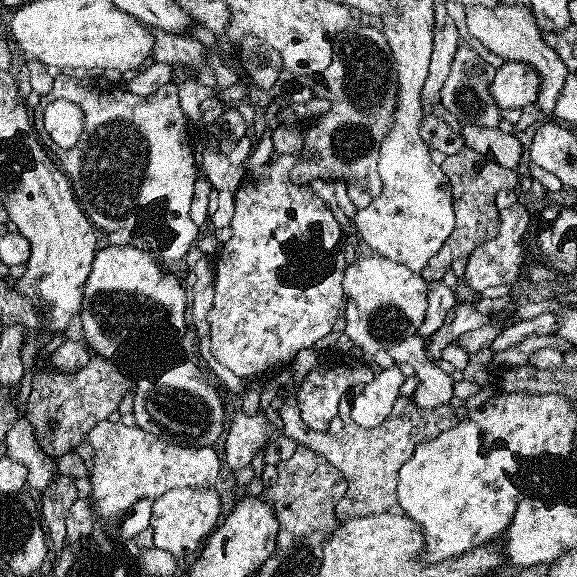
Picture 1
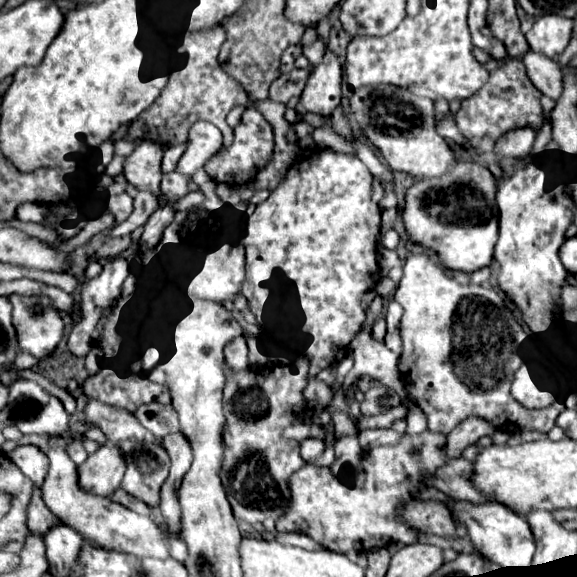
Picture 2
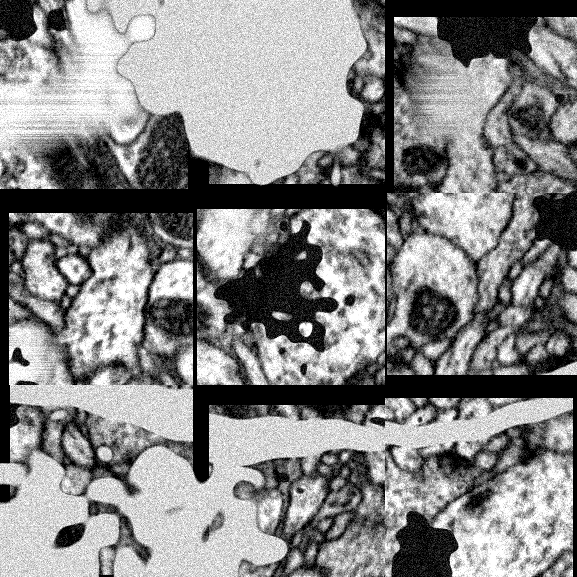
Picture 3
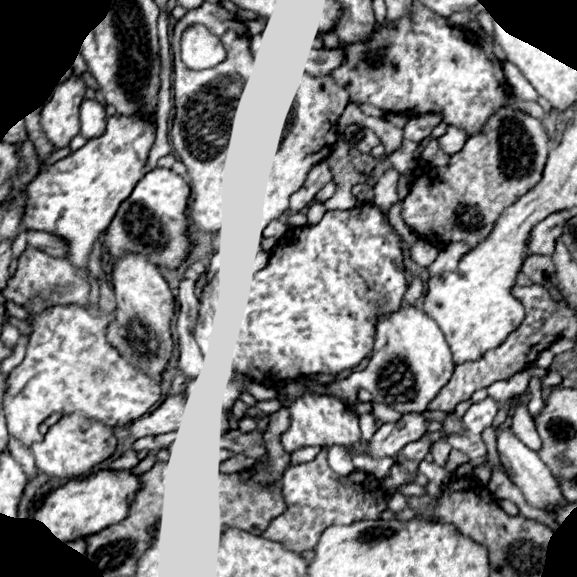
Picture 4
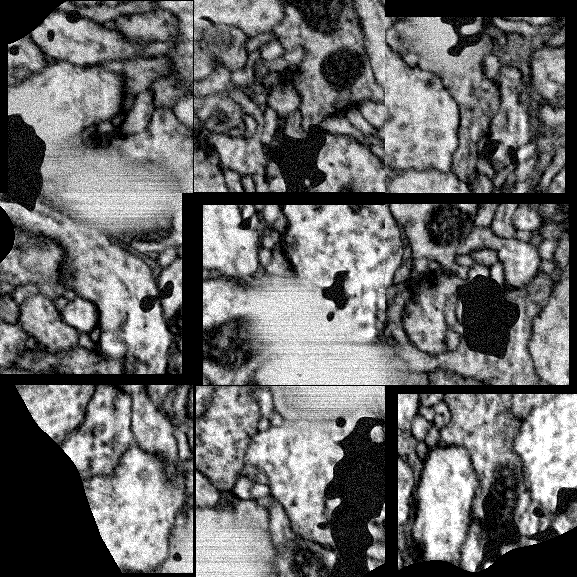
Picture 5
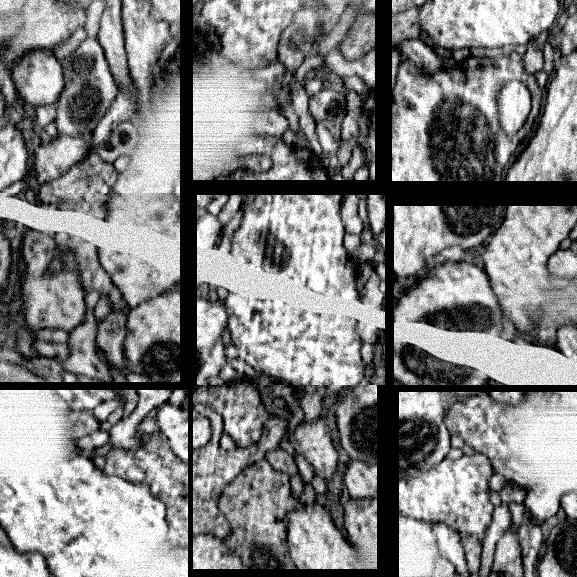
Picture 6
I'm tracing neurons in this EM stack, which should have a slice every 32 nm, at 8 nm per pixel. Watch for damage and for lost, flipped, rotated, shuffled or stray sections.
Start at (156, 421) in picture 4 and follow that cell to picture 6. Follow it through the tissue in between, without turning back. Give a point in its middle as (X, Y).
(313, 441)

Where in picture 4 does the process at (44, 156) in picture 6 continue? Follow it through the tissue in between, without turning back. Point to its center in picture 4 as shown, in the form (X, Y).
(573, 285)

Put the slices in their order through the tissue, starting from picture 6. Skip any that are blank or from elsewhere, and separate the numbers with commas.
6, 1, 5, 2, 3, 4

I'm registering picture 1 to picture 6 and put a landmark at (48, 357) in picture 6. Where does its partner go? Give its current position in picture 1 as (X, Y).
(501, 309)

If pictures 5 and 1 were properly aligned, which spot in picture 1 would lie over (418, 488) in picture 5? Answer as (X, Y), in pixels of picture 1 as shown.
(215, 533)

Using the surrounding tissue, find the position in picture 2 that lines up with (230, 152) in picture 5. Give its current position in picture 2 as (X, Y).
(385, 366)

